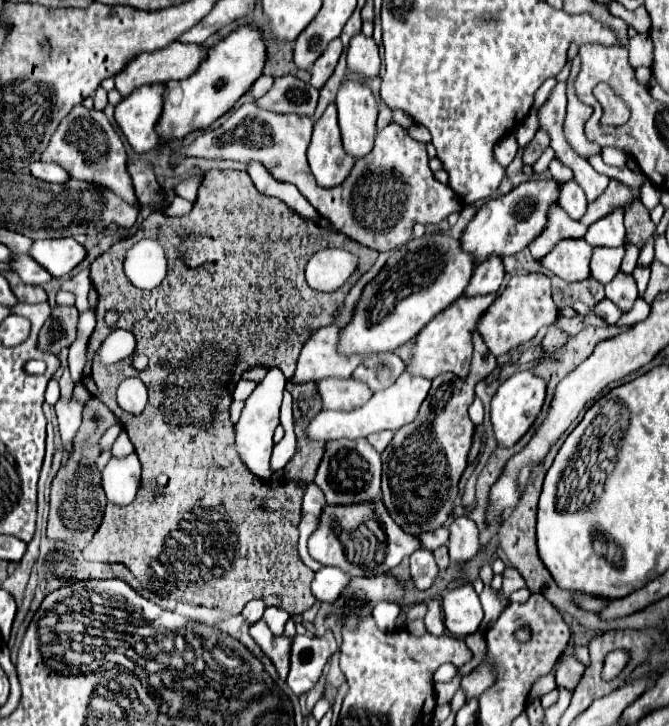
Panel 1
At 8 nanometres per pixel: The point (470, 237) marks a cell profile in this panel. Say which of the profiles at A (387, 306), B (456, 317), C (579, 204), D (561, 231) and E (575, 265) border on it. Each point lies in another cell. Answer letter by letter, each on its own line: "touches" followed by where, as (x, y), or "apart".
A: touches (467, 252)
B: apart
C: touches (558, 192)
D: touches (545, 223)
E: apart

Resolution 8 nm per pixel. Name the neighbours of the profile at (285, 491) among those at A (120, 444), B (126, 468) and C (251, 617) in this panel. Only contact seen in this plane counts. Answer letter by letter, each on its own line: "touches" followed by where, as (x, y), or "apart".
A: touches (130, 440)
B: touches (138, 490)
C: touches (250, 600)

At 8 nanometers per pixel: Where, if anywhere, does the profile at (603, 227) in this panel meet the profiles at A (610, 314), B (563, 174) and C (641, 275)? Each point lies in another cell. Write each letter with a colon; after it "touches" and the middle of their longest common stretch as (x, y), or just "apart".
A: apart
B: apart
C: apart

